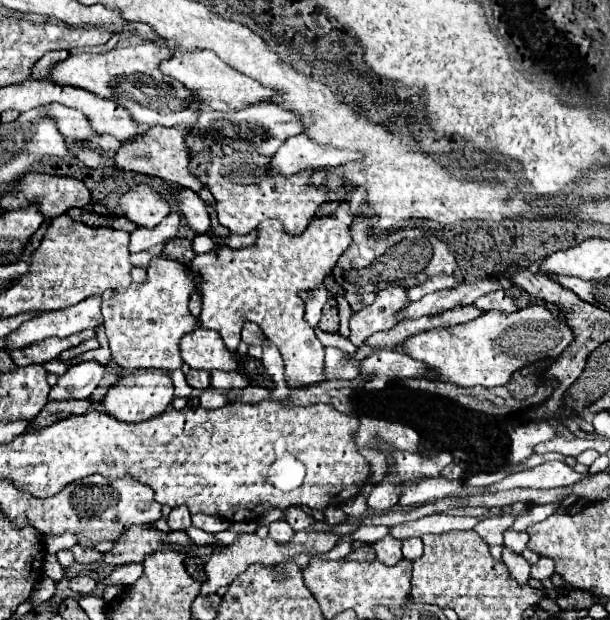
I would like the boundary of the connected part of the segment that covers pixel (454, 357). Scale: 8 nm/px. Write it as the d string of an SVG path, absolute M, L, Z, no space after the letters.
M546 305L524 307L514 313L488 311L474 321L432 329L408 339L408 355L424 361L438 373L438 381L460 387L498 387L512 379L512 373L546 357L556 359L574 335L570 325Z

